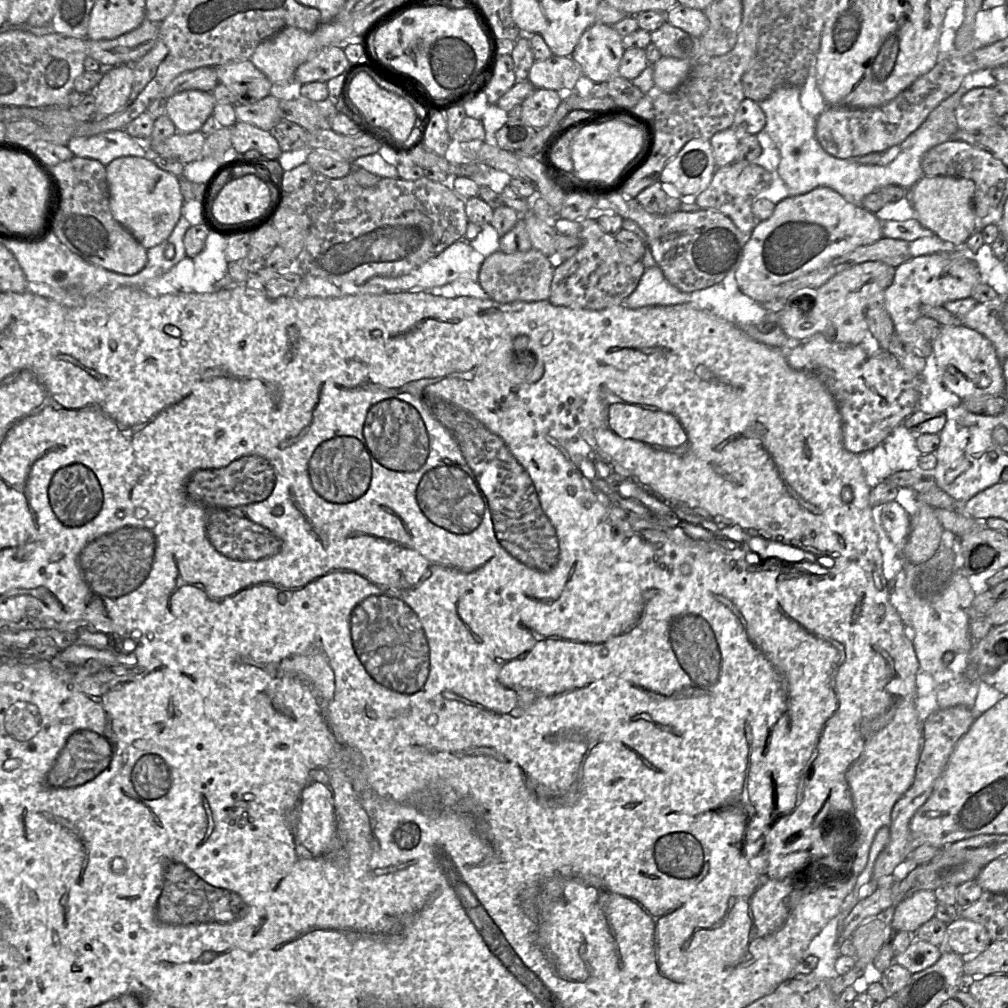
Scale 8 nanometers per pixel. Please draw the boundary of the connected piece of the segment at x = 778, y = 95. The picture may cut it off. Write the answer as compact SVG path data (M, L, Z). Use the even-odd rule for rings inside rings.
M989 69L968 74L959 89L942 101L921 126L901 143L900 152L887 165L861 164L854 159L840 159L827 153L816 138L816 118L801 106L801 87L781 86L758 103L766 116L764 131L768 133L780 152L777 176L785 182L790 196L805 194L817 187L828 187L847 201L859 205L866 195L888 185L897 185L907 190L906 197L911 202L911 189L924 175L921 167L924 154L933 147L951 140L958 130L955 111L961 98L973 88L993 88L996 83L998 82Z

